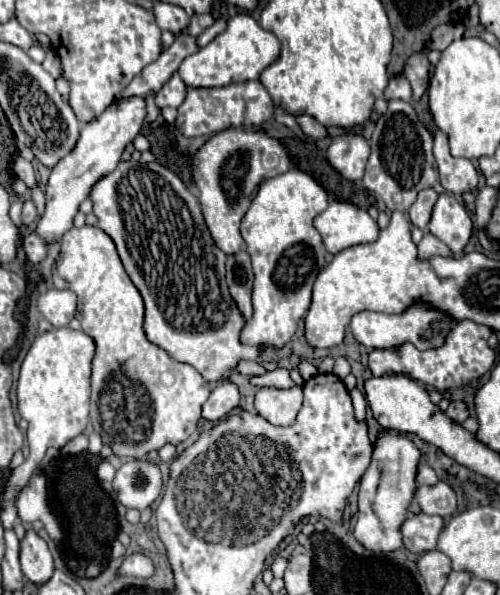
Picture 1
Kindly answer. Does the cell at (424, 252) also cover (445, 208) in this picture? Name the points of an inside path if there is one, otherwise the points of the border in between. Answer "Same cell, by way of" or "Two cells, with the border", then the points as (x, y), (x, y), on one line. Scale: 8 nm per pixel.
Two cells, with the border (426, 230), (444, 242), (451, 250), (451, 255)

